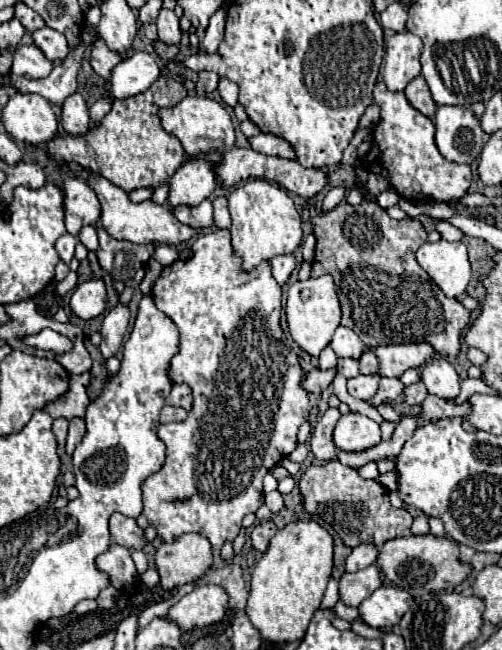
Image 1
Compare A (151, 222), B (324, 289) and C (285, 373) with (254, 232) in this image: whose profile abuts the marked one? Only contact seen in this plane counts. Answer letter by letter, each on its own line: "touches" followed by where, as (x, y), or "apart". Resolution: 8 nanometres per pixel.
A: apart
B: apart
C: touches (241, 256)

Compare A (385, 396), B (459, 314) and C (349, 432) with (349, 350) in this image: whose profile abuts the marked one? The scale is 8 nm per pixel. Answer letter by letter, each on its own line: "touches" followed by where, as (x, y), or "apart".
A: apart
B: touches (355, 333)
C: apart

